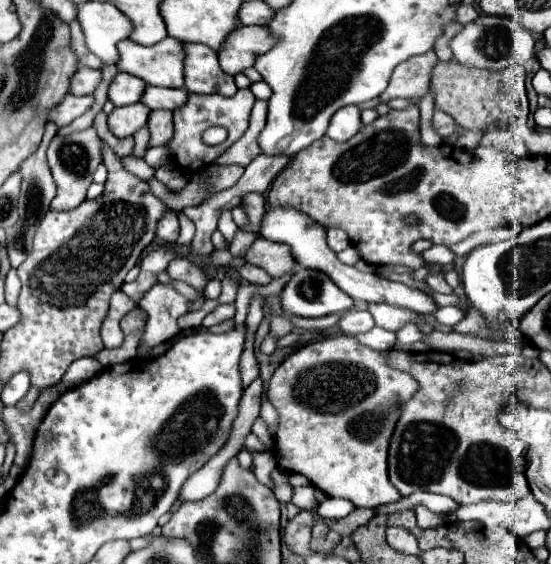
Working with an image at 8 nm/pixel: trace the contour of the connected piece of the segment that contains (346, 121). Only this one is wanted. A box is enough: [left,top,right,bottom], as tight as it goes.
[326,106,360,142]

